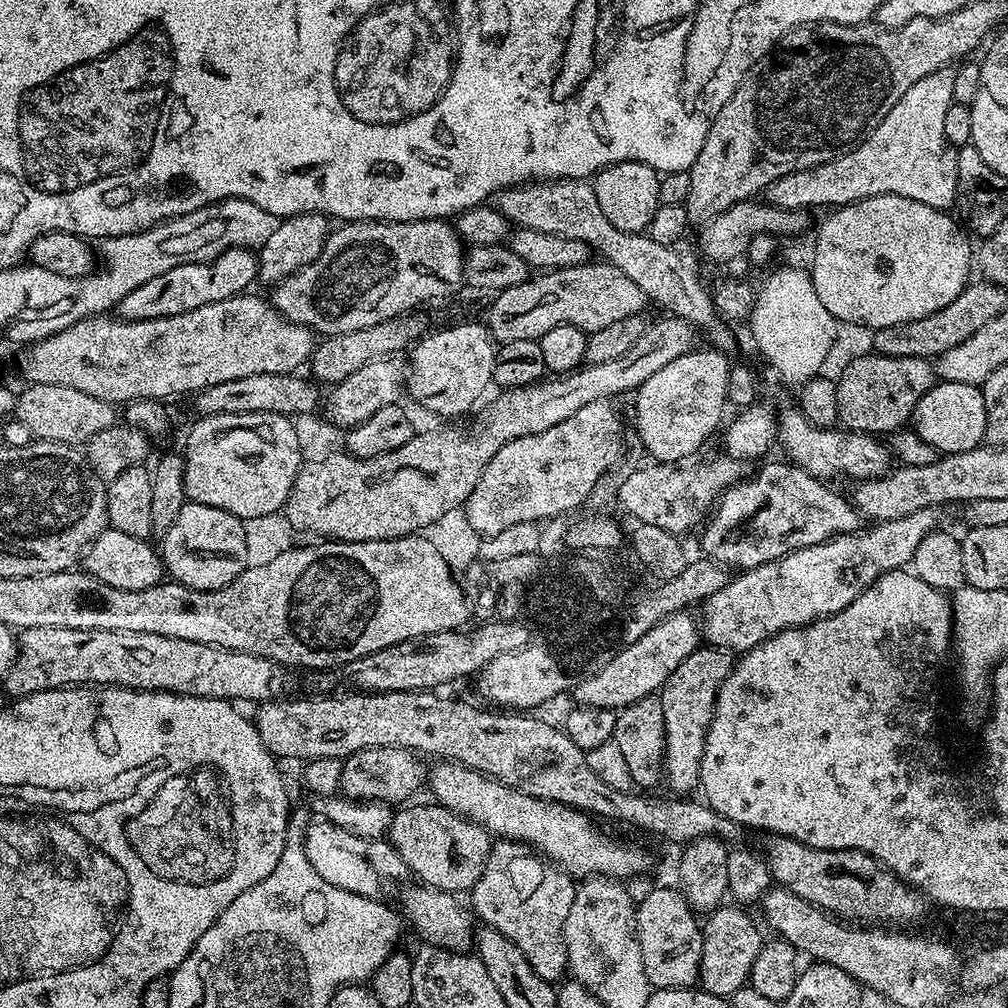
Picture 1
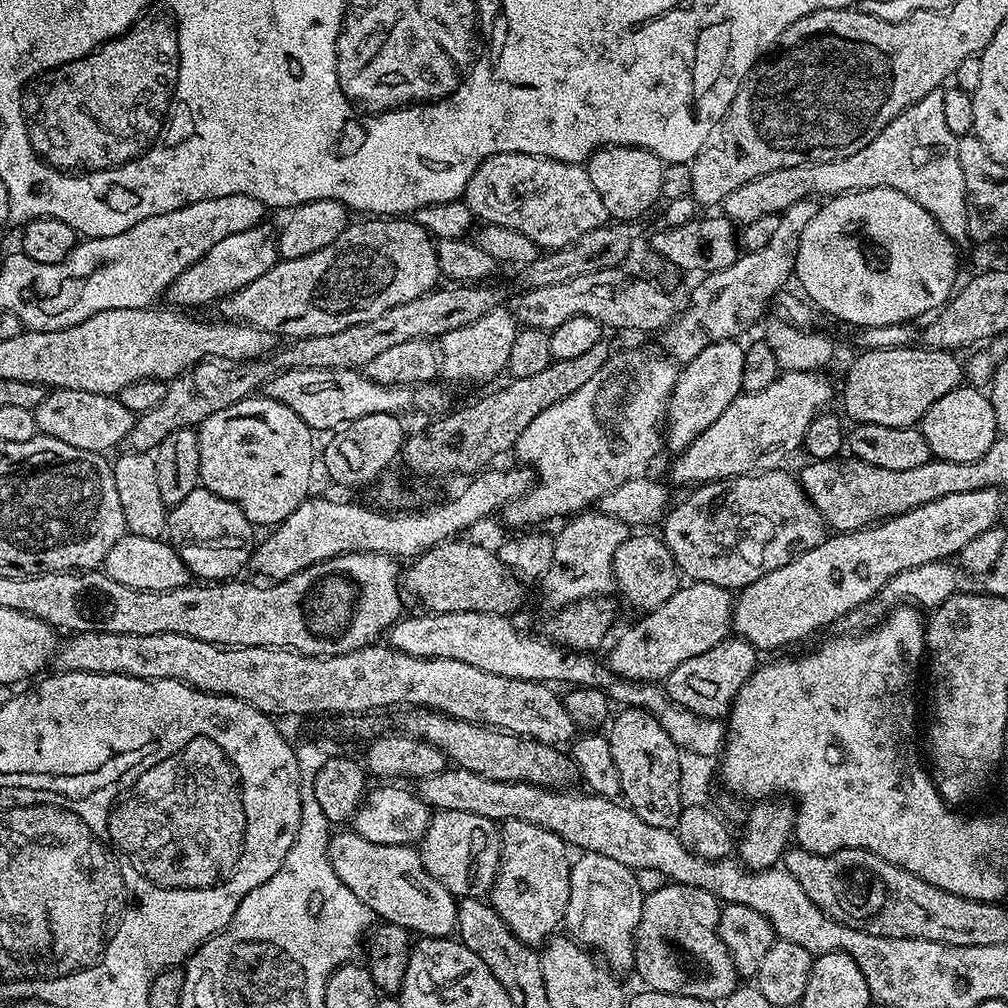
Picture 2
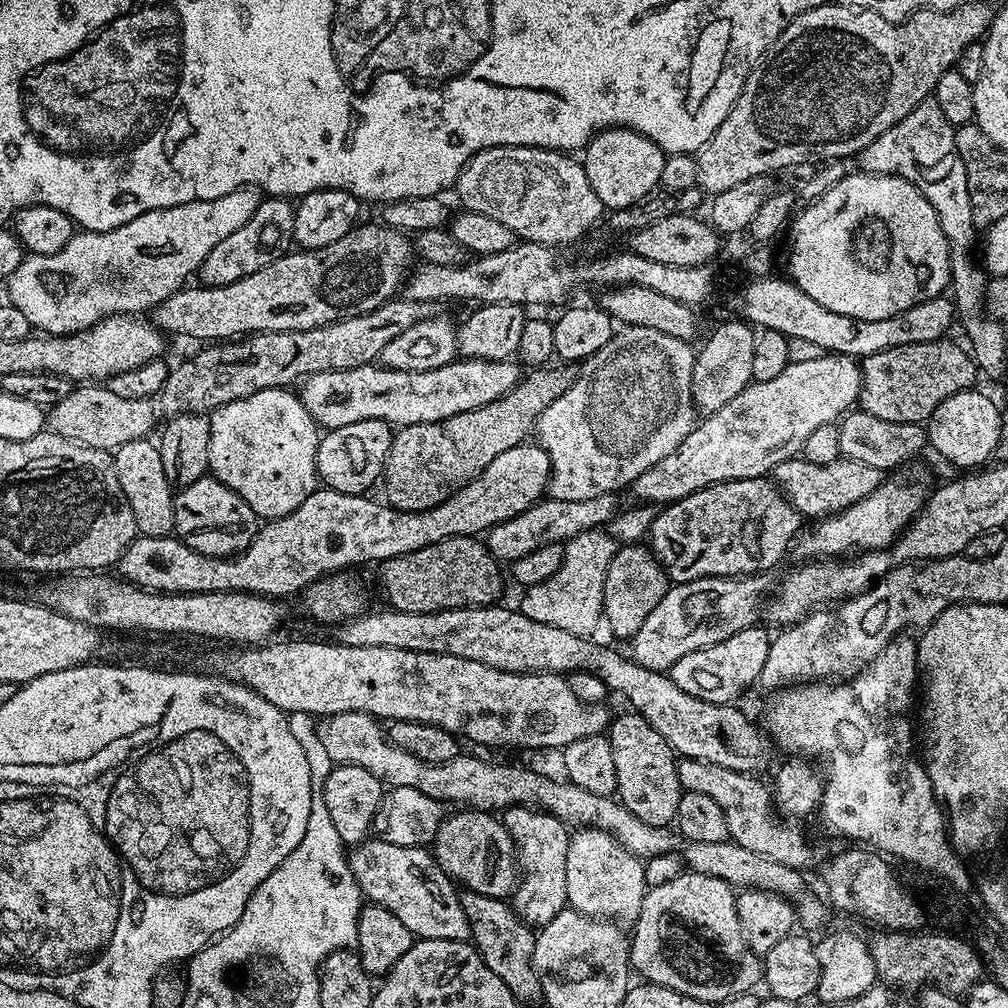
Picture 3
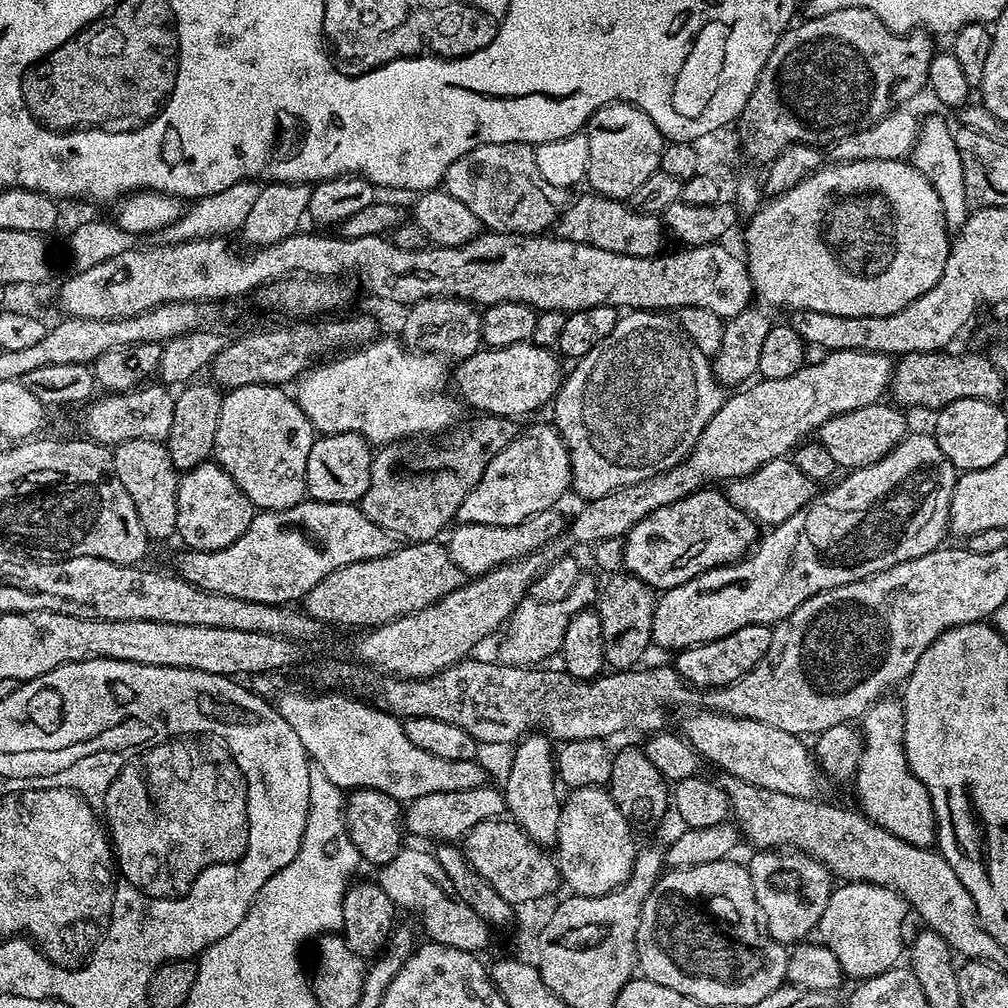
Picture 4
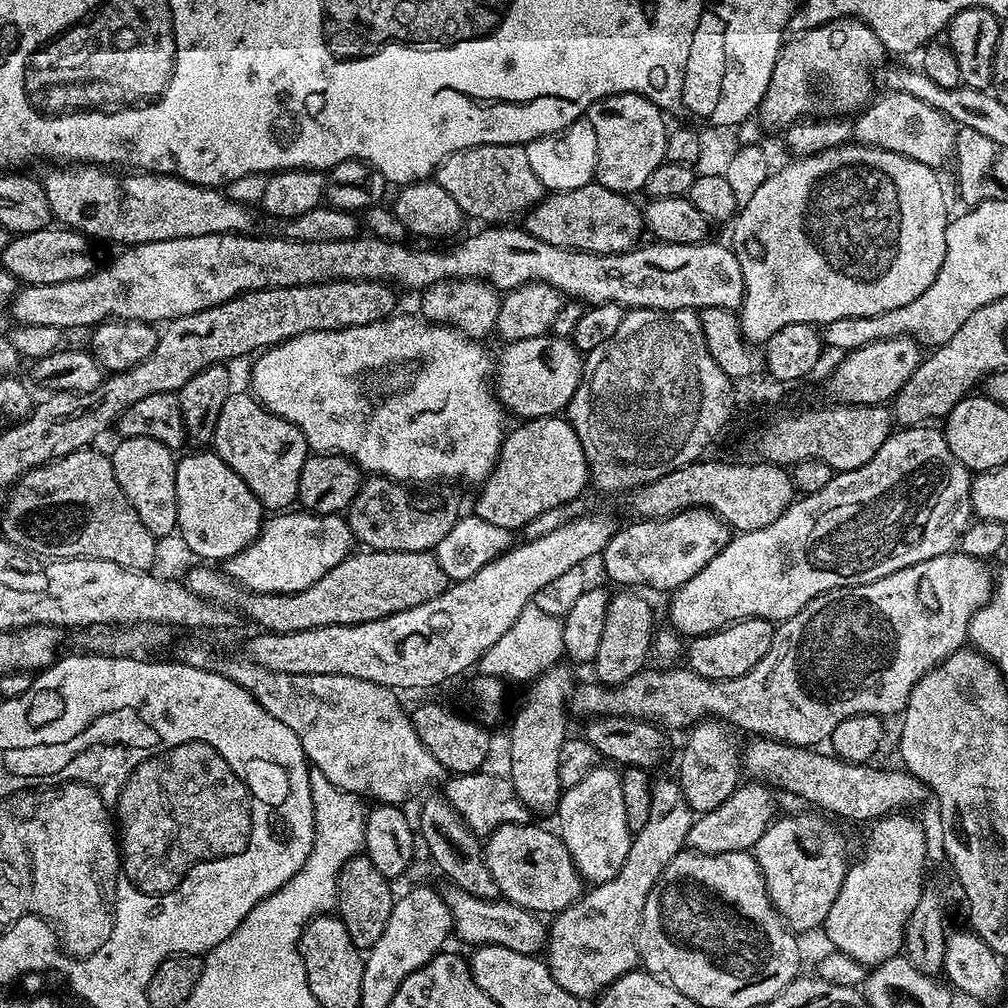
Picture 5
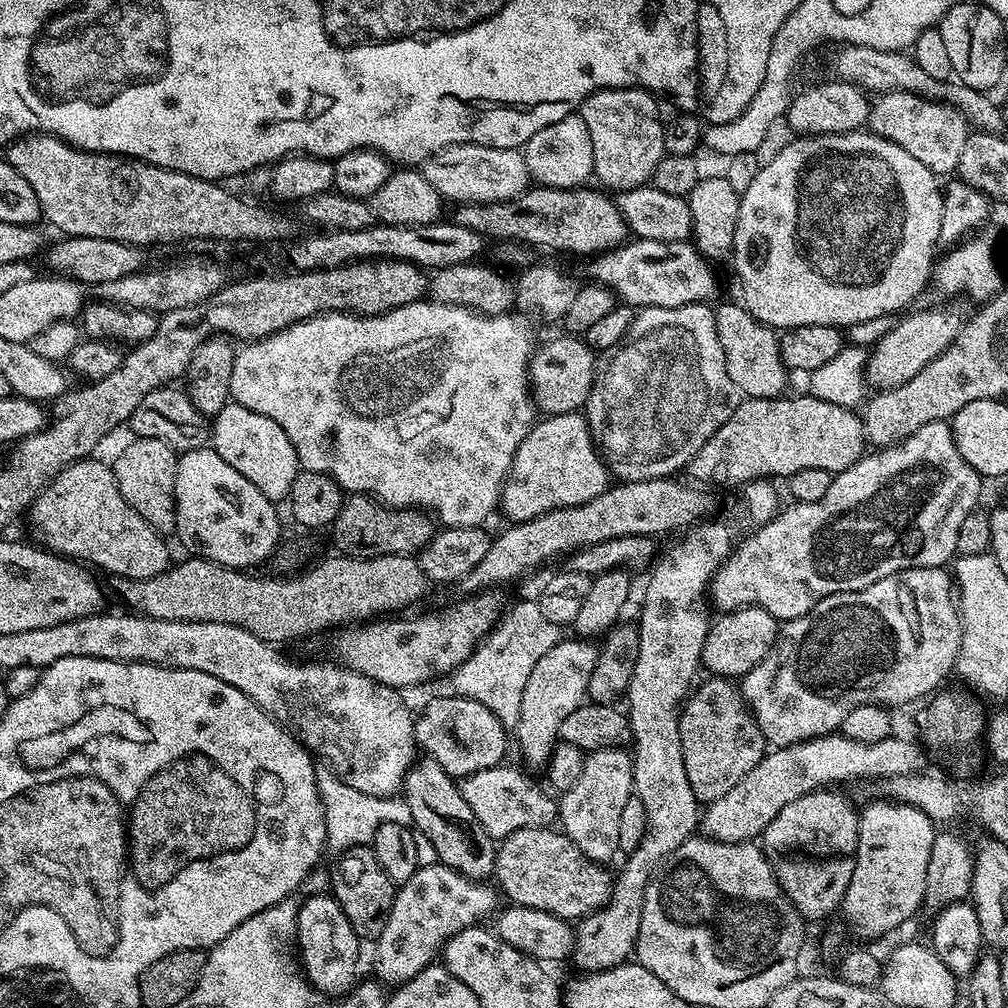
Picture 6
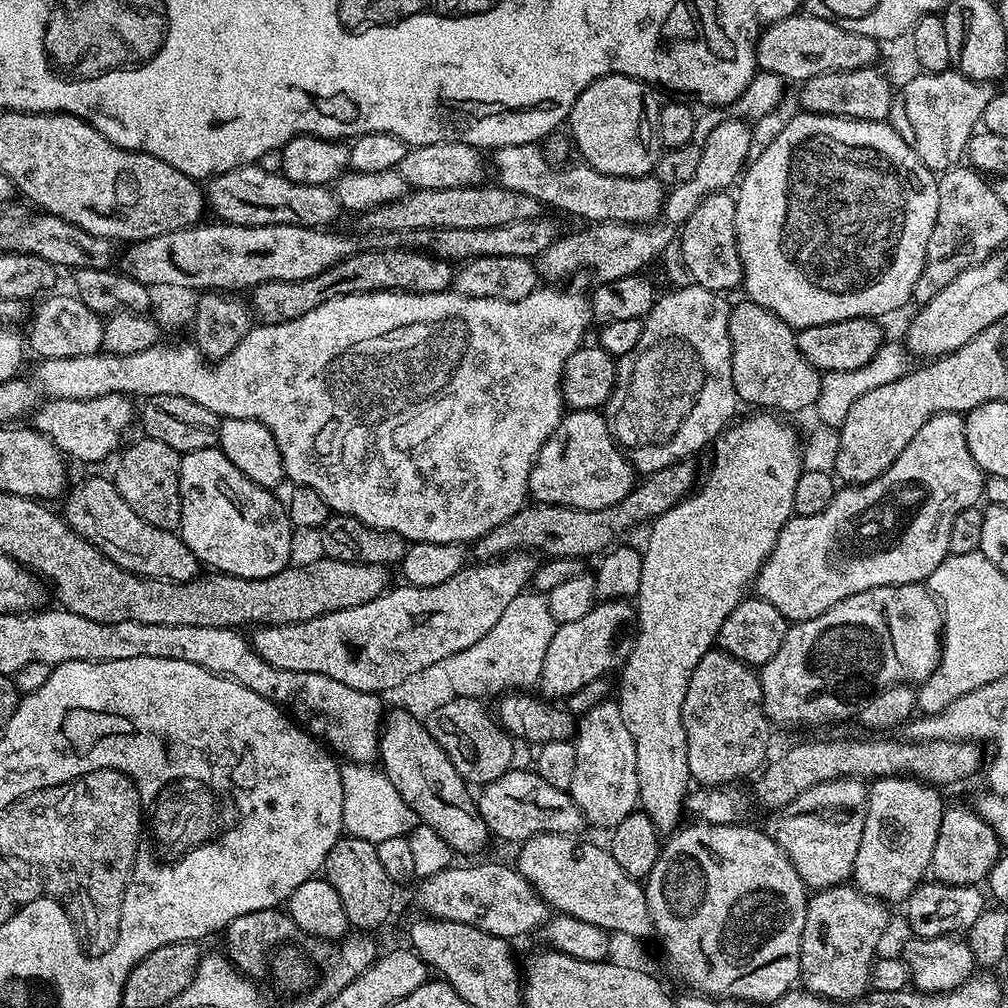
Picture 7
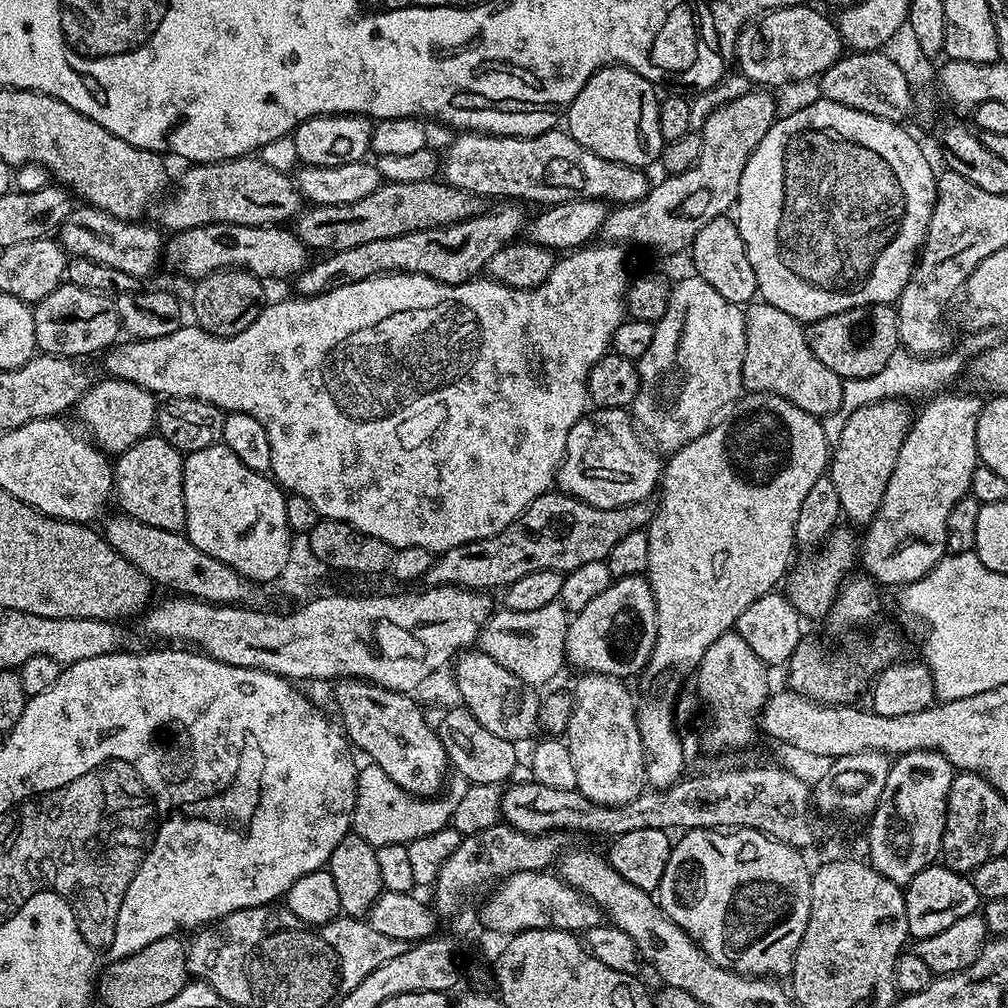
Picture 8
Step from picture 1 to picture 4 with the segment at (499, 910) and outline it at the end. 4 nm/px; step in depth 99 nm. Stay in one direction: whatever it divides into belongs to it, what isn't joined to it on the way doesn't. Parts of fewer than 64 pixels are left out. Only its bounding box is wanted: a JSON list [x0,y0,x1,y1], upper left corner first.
[502,734,561,845]

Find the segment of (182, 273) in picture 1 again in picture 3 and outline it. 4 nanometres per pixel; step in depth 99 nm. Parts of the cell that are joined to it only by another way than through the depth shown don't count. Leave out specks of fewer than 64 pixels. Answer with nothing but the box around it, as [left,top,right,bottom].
[198,196,294,288]

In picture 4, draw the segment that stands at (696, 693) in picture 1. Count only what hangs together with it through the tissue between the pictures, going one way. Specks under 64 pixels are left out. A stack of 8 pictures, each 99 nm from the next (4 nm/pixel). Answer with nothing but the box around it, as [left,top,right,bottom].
[674,624,772,689]

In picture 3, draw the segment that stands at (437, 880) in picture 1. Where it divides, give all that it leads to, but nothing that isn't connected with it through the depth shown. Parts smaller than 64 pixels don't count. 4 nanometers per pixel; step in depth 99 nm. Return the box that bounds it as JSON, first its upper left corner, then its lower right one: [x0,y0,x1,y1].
[434,810,518,898]

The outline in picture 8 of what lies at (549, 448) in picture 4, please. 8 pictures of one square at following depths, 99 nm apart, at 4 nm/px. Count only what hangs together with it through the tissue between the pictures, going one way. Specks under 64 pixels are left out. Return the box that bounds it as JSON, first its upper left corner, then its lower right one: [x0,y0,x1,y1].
[556,408,661,508]

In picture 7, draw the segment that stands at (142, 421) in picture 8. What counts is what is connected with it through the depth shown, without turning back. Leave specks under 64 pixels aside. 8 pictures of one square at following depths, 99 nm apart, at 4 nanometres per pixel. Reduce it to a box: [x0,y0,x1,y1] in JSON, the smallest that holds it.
[31,392,134,464]

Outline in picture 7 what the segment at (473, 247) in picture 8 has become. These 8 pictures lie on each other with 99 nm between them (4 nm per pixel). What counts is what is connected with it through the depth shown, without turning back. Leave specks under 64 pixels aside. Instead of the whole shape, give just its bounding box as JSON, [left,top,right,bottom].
[251,248,454,324]

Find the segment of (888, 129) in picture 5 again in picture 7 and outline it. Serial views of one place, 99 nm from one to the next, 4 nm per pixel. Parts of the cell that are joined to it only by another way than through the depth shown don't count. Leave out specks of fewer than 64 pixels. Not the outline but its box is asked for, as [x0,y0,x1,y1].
[888,68,994,174]

